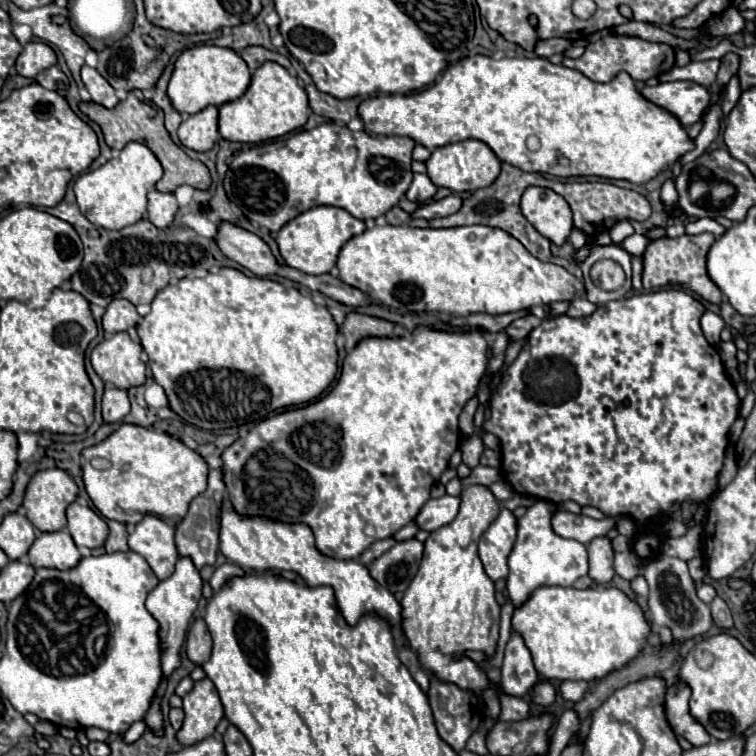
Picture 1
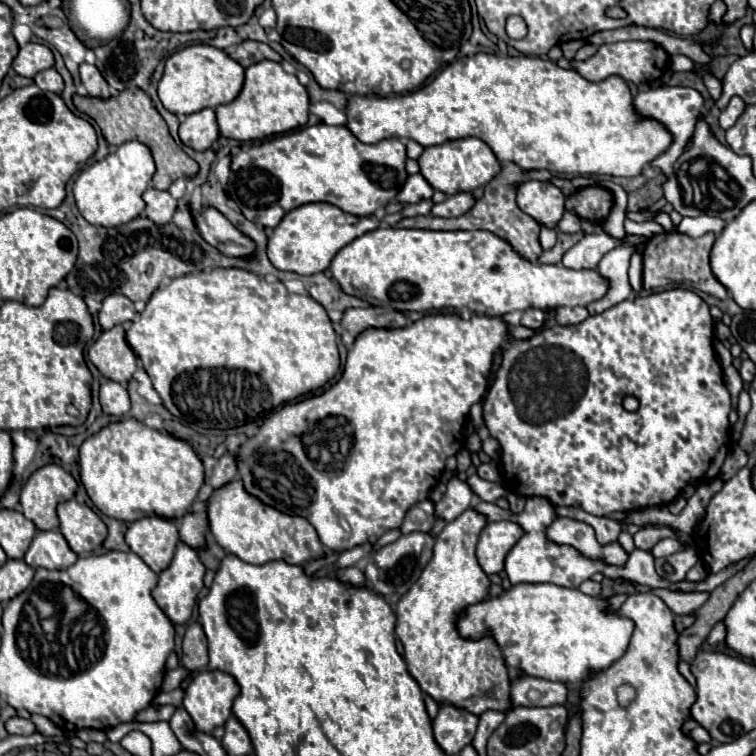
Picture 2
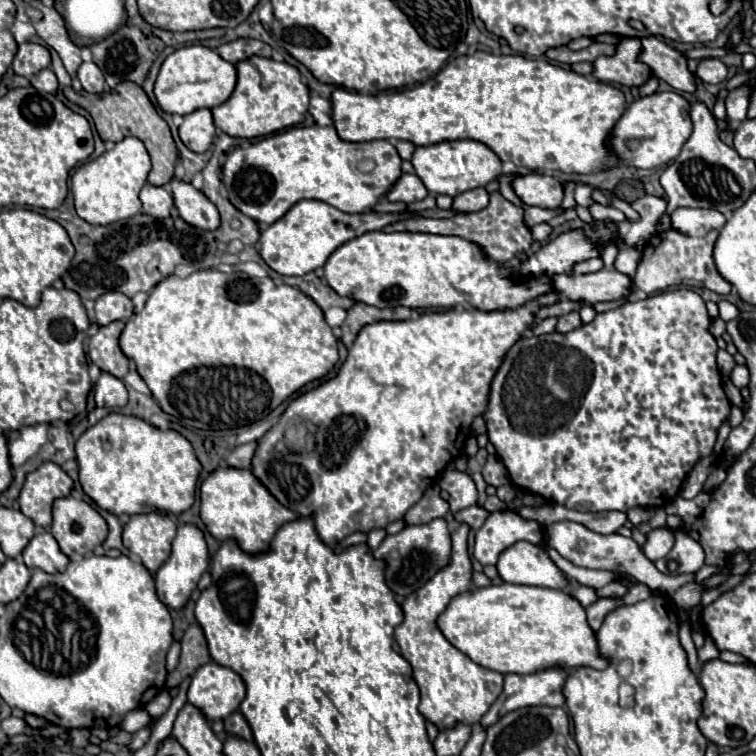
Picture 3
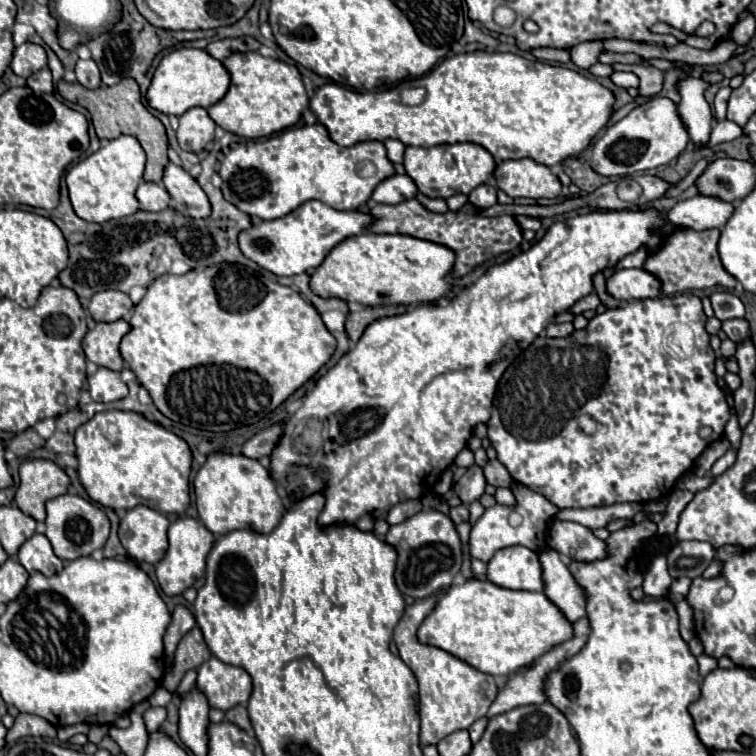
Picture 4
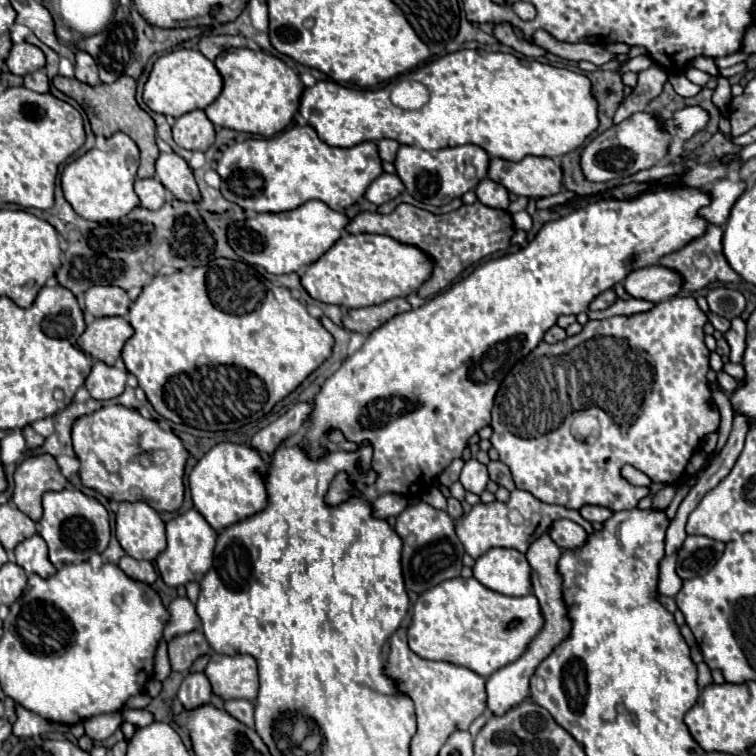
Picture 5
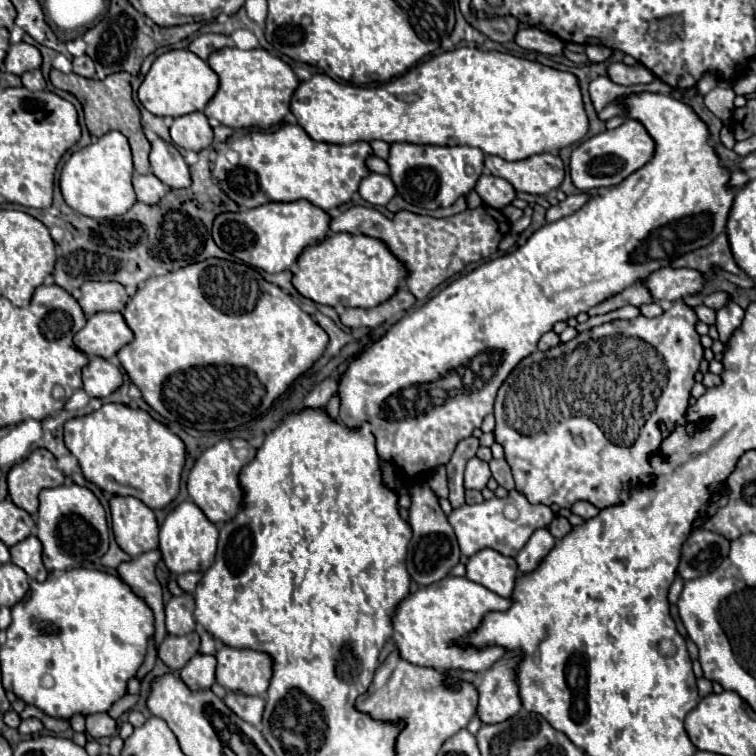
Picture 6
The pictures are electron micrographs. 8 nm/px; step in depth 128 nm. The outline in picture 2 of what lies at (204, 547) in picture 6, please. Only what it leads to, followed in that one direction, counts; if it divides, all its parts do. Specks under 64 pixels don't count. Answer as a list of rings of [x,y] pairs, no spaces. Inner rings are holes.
[[[180,542],[178,548],[176,548],[172,566],[168,566],[164,572],[160,572],[160,580],[158,580],[156,588],[152,590],[154,602],[160,606],[160,610],[168,616],[168,620],[172,624],[184,624],[192,616],[192,610],[194,610],[196,598],[198,598],[198,592],[204,586],[204,582],[202,582],[204,572],[206,572],[206,568],[202,566],[202,562],[198,558],[198,552]]]

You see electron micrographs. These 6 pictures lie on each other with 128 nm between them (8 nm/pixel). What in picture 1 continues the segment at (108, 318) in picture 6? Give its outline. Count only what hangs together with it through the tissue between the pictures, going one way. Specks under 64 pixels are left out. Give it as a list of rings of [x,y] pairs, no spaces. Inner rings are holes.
[[[118,332],[92,350],[90,362],[104,382],[130,390],[146,382],[146,366],[140,360],[140,354],[142,346],[132,342],[126,332]]]

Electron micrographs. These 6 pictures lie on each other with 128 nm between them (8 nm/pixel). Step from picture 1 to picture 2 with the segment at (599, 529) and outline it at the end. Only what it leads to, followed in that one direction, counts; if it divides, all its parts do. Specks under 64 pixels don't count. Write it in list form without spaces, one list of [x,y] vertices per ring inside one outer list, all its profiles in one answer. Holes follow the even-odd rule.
[[[556,518],[548,526],[548,538],[556,544],[568,544],[580,550],[584,556],[594,560],[604,560],[608,564],[624,564],[628,554],[620,548],[618,542],[608,546],[598,544],[594,530],[586,522],[576,522],[572,518]]]

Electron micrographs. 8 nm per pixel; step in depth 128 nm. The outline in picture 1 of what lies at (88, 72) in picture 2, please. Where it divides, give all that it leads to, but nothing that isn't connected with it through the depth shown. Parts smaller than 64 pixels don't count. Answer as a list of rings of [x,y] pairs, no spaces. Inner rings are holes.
[[[84,66],[82,68],[82,82],[84,82],[86,90],[90,92],[90,96],[96,104],[102,104],[106,108],[114,108],[118,104],[114,88],[108,84],[108,80],[104,80],[100,76],[98,70],[94,70],[90,66]]]

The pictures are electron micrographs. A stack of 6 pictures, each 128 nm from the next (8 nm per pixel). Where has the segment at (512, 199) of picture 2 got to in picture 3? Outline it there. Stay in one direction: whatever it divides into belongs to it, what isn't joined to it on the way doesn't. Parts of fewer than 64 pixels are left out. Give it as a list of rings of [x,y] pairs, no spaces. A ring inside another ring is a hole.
[[[490,192],[490,204],[484,210],[470,212],[470,214],[456,214],[452,218],[408,218],[388,224],[384,232],[430,232],[430,234],[448,234],[472,240],[484,248],[484,252],[494,258],[496,262],[508,262],[514,256],[530,250],[534,238],[530,228],[524,222],[524,210],[512,202],[508,202],[500,192]]]

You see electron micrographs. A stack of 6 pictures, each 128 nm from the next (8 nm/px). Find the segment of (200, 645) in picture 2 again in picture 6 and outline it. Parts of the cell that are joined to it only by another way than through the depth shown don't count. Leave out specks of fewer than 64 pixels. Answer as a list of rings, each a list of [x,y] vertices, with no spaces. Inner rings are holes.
[[[190,632],[186,636],[166,636],[158,648],[158,658],[172,670],[180,670],[194,654],[198,654],[200,636]]]

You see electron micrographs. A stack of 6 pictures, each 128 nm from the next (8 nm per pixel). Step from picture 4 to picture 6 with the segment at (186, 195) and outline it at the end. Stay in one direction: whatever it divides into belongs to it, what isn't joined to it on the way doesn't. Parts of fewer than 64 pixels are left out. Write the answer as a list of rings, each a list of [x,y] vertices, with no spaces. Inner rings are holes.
[[[160,138],[152,142],[150,164],[152,174],[160,178],[168,188],[188,188],[192,184],[188,164],[180,156],[180,152]]]

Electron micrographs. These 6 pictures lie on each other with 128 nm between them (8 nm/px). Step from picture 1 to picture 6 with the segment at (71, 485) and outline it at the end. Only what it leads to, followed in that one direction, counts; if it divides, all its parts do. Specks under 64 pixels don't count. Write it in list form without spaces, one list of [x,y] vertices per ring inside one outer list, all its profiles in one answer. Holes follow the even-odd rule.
[[[38,448],[34,450],[24,462],[16,464],[10,474],[8,474],[8,492],[10,492],[10,498],[12,502],[18,506],[18,508],[24,508],[28,514],[36,514],[38,512],[38,494],[40,490],[44,488],[56,488],[56,486],[62,486],[64,484],[64,474],[58,470],[56,466],[56,458],[52,456],[52,452],[48,452],[46,448]]]

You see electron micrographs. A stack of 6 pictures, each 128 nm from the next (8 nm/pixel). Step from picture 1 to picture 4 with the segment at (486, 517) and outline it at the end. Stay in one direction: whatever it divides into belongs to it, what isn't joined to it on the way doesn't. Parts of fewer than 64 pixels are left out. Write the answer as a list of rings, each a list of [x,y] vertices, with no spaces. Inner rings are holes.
[[[438,594],[428,596],[428,600],[420,600],[420,602],[406,606],[404,616],[394,628],[394,642],[398,646],[400,658],[414,672],[418,686],[420,686],[420,720],[422,720],[420,742],[422,746],[438,744],[444,736],[462,728],[470,728],[478,718],[486,716],[490,704],[494,702],[498,694],[498,684],[494,676],[482,674],[480,670],[444,652],[442,648],[418,642],[416,630],[420,628],[422,620],[434,610],[436,602],[438,602]]]

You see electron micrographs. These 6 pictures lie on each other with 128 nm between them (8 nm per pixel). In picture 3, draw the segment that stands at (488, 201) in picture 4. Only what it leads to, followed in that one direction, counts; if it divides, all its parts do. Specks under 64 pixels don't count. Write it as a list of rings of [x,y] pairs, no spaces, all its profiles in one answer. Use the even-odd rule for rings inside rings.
[[[474,188],[474,190],[462,192],[460,196],[456,196],[450,210],[460,214],[460,212],[476,212],[486,206],[488,206],[488,192],[484,188]]]

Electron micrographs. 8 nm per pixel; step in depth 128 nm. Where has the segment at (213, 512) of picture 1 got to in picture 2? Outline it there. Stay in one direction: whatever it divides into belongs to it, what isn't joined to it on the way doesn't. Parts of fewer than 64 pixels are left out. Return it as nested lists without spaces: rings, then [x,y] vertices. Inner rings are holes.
[[[228,454],[228,456],[222,456],[218,460],[218,464],[214,466],[214,472],[210,476],[210,486],[212,490],[218,490],[222,488],[224,484],[230,484],[238,480],[238,468],[236,468],[236,456]],[[206,508],[200,512],[188,512],[182,518],[182,526],[178,530],[180,542],[184,542],[186,546],[190,546],[194,550],[206,548],[208,530],[210,530],[210,524],[208,524],[208,516],[206,516]]]

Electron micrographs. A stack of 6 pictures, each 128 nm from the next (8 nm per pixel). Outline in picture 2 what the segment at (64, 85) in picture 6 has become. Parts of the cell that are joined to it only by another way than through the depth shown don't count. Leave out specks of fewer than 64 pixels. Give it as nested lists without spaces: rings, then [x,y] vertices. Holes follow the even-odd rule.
[[[136,88],[136,94],[134,94],[134,90],[124,90],[124,92],[120,92],[120,96],[110,98],[110,100],[100,100],[100,98],[90,98],[90,96],[88,98],[74,96],[74,106],[98,122],[108,144],[120,146],[126,140],[138,140],[152,150],[152,156],[154,156],[154,162],[158,168],[158,172],[154,174],[154,180],[152,180],[154,188],[168,190],[168,186],[176,178],[182,178],[182,176],[192,178],[198,174],[198,164],[174,142],[164,118],[154,108],[150,96],[146,92],[142,92],[140,88]],[[134,118],[136,118],[136,124],[134,124]]]

